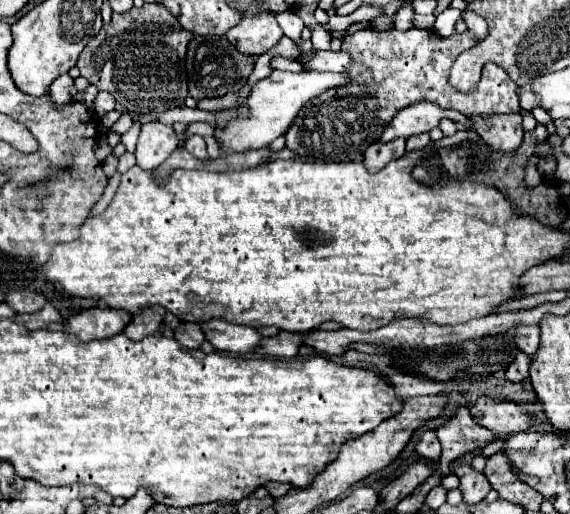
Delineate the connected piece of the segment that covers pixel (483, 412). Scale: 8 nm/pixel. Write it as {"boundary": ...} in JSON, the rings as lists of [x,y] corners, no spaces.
{"boundary":[[[481,395],[475,405],[469,407],[471,417],[485,429],[495,433],[517,433],[531,427],[531,415],[515,401],[501,401],[489,395]]]}

